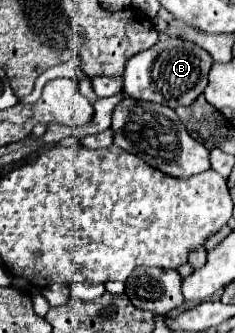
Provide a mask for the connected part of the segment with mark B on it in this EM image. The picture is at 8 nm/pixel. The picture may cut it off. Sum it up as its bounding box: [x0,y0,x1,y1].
[123,39,213,109]

